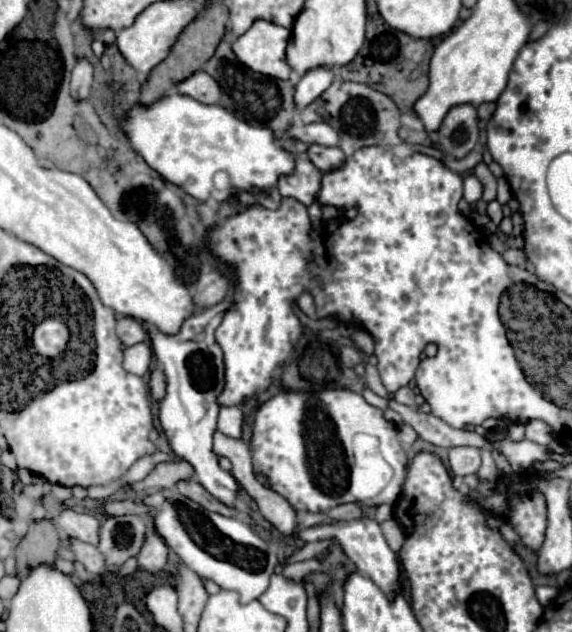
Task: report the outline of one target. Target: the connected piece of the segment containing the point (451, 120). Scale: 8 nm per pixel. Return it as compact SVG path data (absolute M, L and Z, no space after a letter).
M472 105L452 107L442 121L442 127L438 129L442 151L456 159L466 157L480 137L478 125L478 113Z

